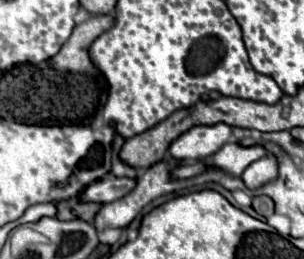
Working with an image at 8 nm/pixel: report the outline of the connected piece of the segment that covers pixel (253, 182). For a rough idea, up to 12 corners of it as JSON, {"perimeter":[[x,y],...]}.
{"perimeter":[[272,155],[254,161],[242,179],[256,189],[278,175]]}

